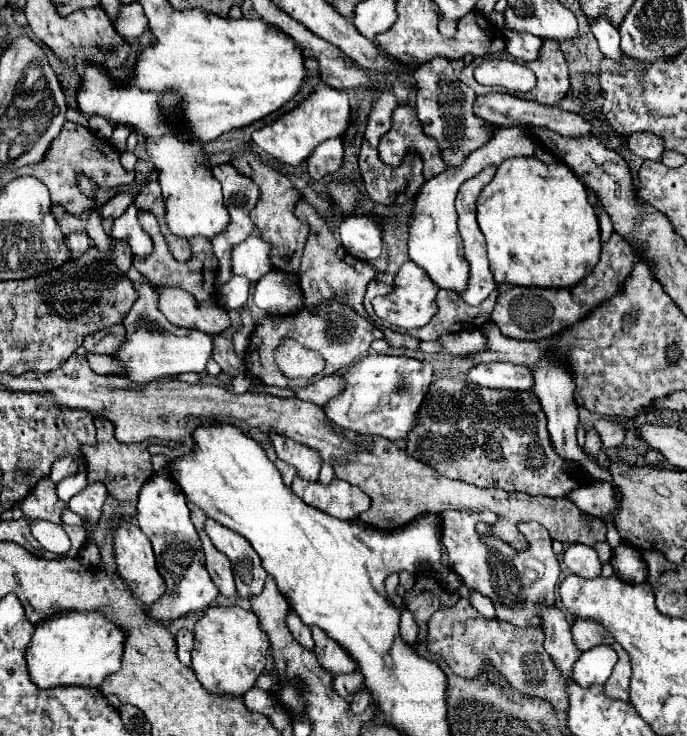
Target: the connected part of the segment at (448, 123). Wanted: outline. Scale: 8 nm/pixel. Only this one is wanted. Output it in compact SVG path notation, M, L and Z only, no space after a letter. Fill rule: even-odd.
M435 57L429 63L421 65L415 73L415 87L417 87L417 119L423 125L423 133L437 141L441 157L451 167L461 167L465 157L485 145L493 137L491 123L483 121L473 113L473 103L477 99L475 91L465 83L457 83L451 63L445 57Z

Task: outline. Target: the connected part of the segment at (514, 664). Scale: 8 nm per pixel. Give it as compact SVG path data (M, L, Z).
M459 599L453 607L437 611L429 619L427 649L441 655L447 665L461 677L475 679L481 669L489 663L497 669L509 685L521 695L533 695L549 701L555 709L569 709L569 695L565 693L565 677L557 673L553 659L543 647L545 635L539 627L515 627L499 619L481 617L467 599Z

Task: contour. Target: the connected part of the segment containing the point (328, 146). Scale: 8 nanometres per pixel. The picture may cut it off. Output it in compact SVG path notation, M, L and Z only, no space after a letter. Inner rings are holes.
M329 139L321 143L307 159L307 169L311 179L321 179L335 173L343 163L343 143L341 139Z

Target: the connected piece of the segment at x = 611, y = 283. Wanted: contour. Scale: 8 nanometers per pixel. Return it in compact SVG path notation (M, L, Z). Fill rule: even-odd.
M617 233L603 243L601 259L595 265L595 269L581 281L581 285L575 285L571 289L537 289L537 287L509 287L499 293L497 305L493 309L493 323L499 327L499 331L517 341L539 341L547 339L551 335L557 335L559 331L575 325L577 321L585 319L591 309L597 305L609 301L623 281L629 277L633 269L633 251L627 245L623 237Z

